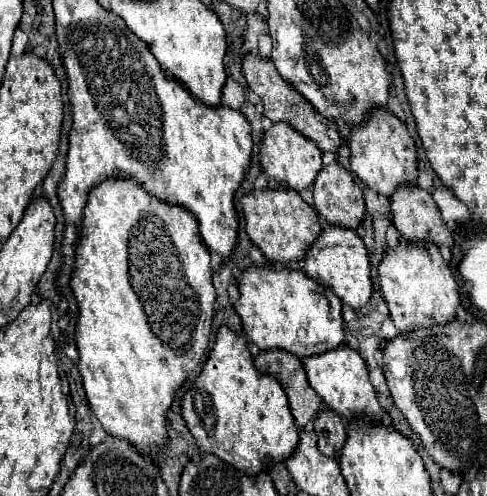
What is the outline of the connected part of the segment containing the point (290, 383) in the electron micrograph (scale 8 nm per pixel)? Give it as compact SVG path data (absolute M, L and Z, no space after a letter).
M267 350L255 356L255 366L261 374L271 374L281 382L289 398L291 414L295 416L295 424L299 428L305 428L317 418L323 402L309 386L303 362L297 356L291 356L289 352Z

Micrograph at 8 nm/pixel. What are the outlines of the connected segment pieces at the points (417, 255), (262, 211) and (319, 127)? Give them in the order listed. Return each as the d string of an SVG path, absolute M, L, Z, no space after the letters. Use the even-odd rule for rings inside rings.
M401 238L395 250L387 250L379 264L379 284L383 298L389 306L391 320L399 334L407 334L419 328L445 326L455 320L455 312L461 304L459 286L443 262L439 248L415 248Z
M263 190L251 192L243 196L243 214L245 228L253 244L265 254L265 258L273 264L299 262L305 258L305 252L313 246L313 242L321 236L321 220L315 208L311 208L295 190Z
M247 54L243 60L243 76L245 76L249 88L263 100L263 114L271 122L287 122L299 134L313 140L321 148L321 152L337 154L337 150L345 144L345 140L339 136L339 126L333 120L325 120L325 116L315 112L315 108L291 84L283 82L283 78L279 76L279 72L275 70L271 60L265 60L255 54Z

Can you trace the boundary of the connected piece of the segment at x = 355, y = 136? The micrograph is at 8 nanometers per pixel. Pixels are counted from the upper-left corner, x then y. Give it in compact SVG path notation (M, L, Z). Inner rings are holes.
M373 110L369 120L351 130L347 146L351 148L351 170L367 188L375 190L377 194L391 198L401 184L417 186L419 170L415 140L409 136L407 126L389 110Z

